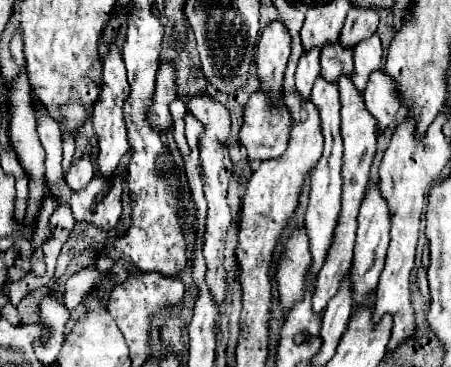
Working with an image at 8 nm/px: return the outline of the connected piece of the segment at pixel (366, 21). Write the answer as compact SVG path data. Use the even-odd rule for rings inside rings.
M354 8L346 16L344 28L340 32L340 42L346 48L354 48L356 42L372 36L378 26L378 10L376 8Z

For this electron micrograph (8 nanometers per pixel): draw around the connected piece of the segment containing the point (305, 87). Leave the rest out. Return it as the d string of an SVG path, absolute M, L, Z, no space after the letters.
M314 48L314 52L304 52L298 60L298 68L296 68L296 88L298 92L308 98L312 84L316 80L316 76L320 74L320 52L318 48Z

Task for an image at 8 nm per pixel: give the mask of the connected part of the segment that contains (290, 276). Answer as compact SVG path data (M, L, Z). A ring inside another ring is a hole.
M298 230L288 240L282 260L278 262L278 292L282 310L290 310L304 292L304 274L310 268L310 252L308 252L308 236L306 230Z

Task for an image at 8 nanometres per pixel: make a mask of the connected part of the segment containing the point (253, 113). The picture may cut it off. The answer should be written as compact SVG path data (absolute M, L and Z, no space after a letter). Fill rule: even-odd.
M254 92L246 104L244 110L244 126L238 134L238 140L242 146L246 146L248 150L248 160L268 160L268 158L276 158L282 156L282 152L286 150L288 144L288 136L290 136L290 126L294 126L294 120L290 116L288 106L284 104L284 92L278 92L278 106L270 104L270 96L266 96L266 92Z

